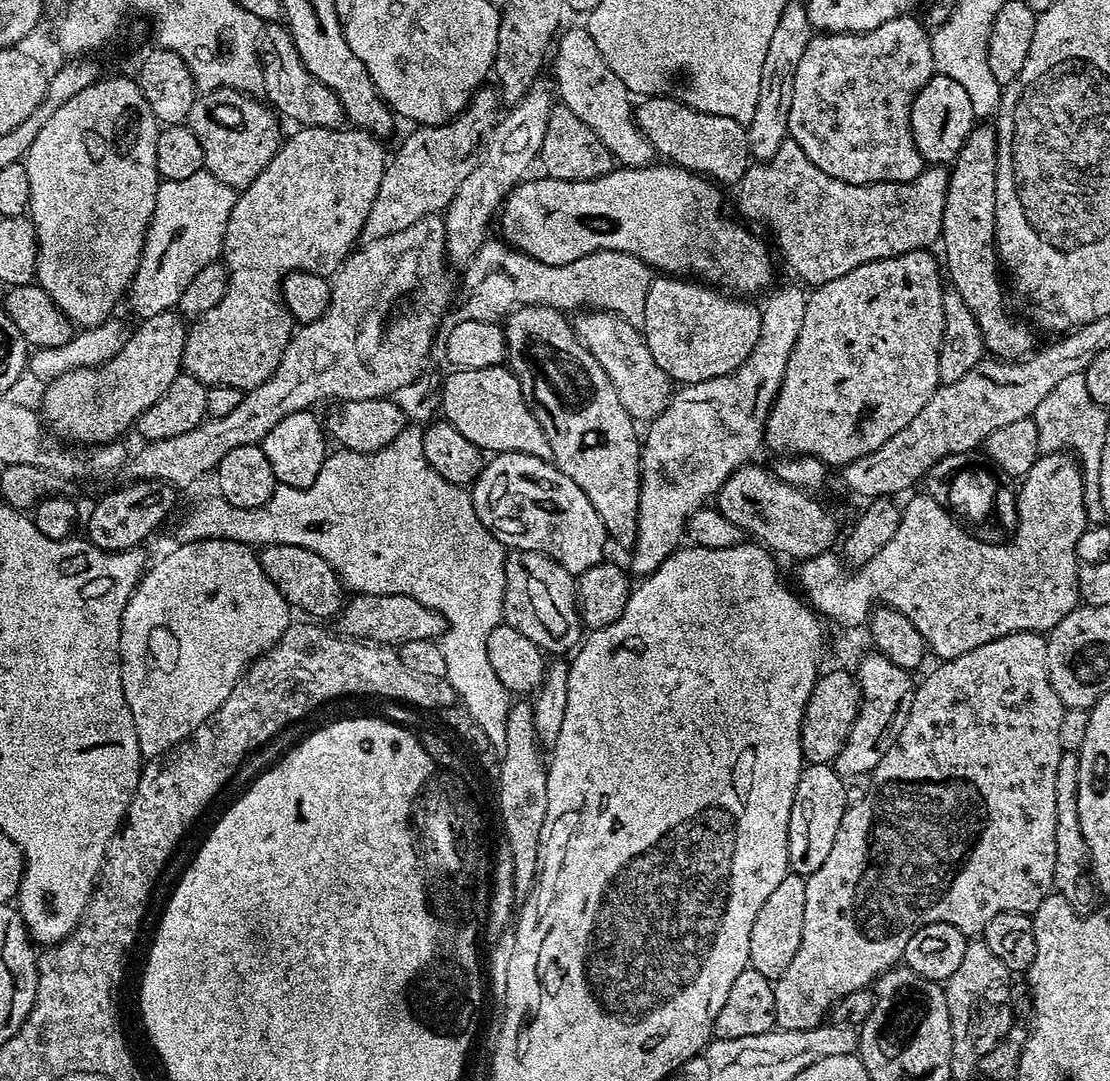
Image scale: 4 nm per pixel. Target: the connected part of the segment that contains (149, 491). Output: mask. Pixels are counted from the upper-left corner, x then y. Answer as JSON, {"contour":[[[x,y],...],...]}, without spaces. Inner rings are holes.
{"contour":[[[137,480],[108,493],[92,508],[88,516],[86,538],[103,552],[121,552],[127,548],[141,547],[144,539],[163,522],[168,511],[176,504],[177,489],[157,480]]]}

